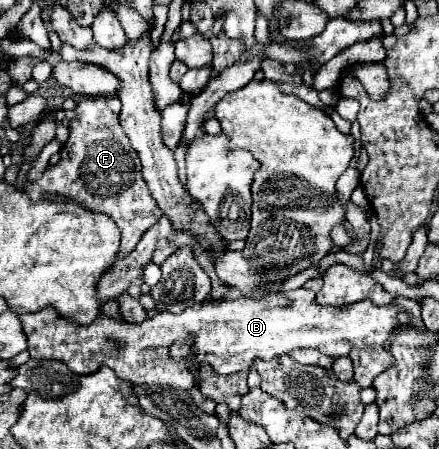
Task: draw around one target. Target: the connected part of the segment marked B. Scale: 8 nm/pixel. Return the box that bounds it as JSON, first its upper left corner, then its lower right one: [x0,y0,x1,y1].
[20,288,406,390]

